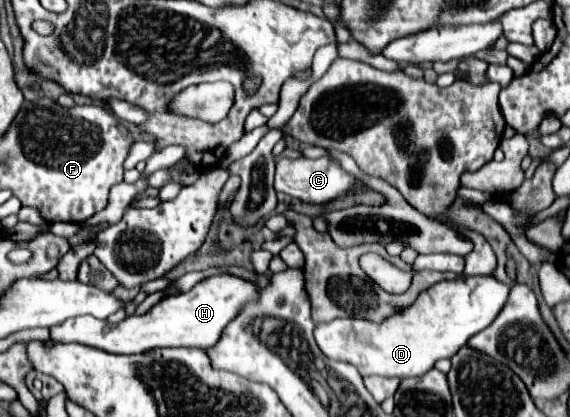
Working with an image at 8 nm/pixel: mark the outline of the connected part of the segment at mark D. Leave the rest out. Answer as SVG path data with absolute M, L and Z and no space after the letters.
M459 277L421 291L409 309L383 319L383 323L355 317L321 323L315 327L315 341L329 359L355 365L363 377L421 377L433 369L435 361L453 357L467 339L489 327L507 295L509 287L495 277Z

